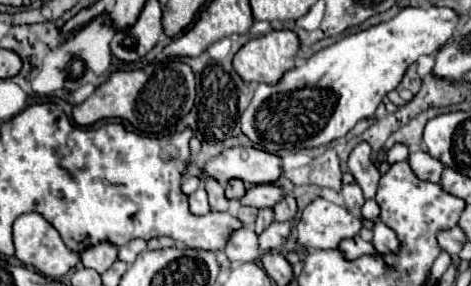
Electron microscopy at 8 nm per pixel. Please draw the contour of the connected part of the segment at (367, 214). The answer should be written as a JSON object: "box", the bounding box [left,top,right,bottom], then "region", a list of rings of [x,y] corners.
{"box":[361,200,379,222],"region":[[[367,200],[363,204],[363,208],[361,208],[361,214],[363,214],[363,218],[367,218],[371,222],[379,220],[379,206],[377,206],[377,202],[375,200]]]}

